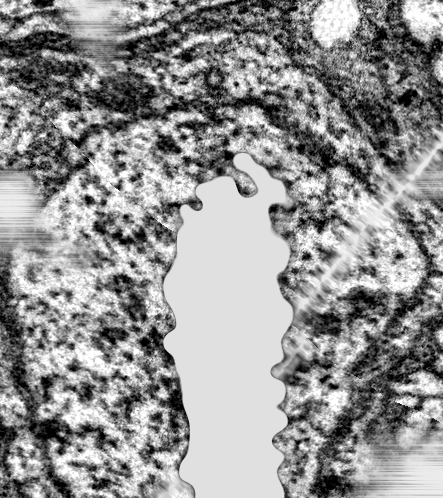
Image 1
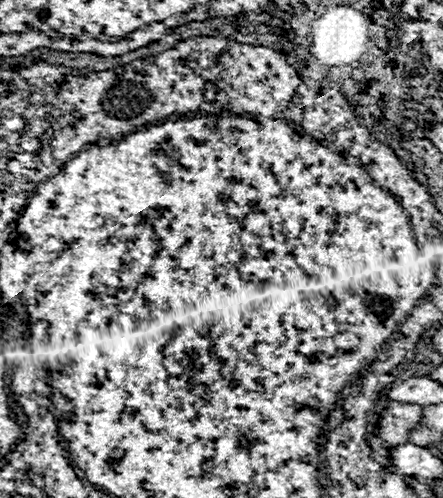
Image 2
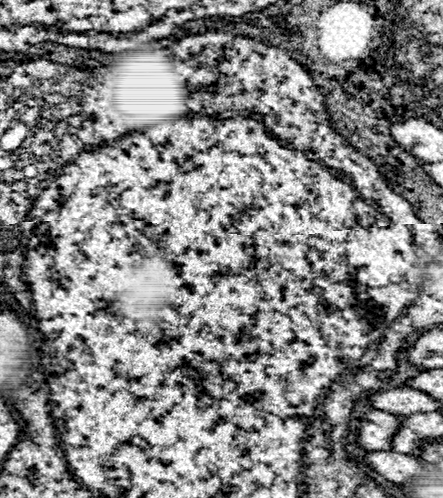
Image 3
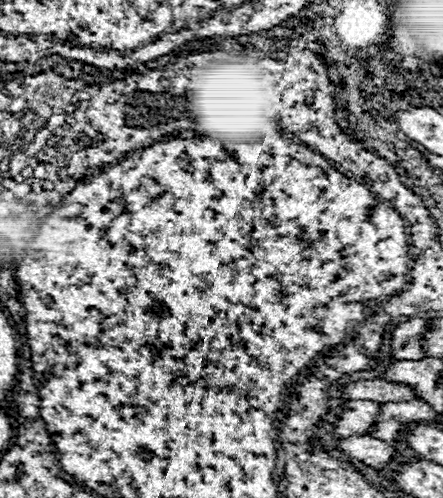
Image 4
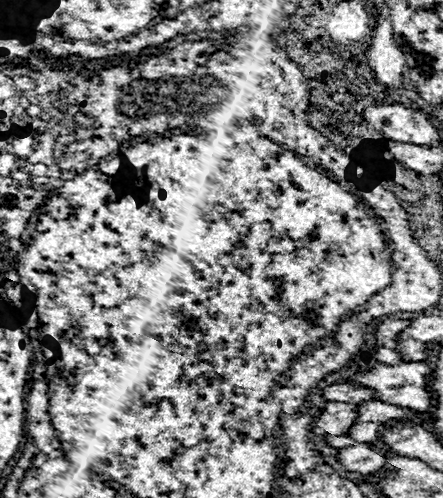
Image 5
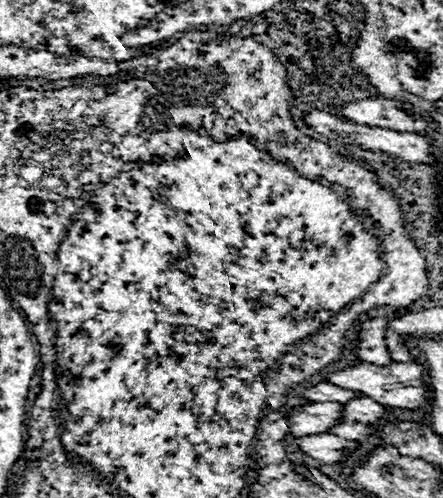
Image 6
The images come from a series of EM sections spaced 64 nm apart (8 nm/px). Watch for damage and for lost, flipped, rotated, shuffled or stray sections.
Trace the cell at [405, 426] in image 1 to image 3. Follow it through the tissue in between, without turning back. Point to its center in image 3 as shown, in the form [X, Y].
[375, 428]

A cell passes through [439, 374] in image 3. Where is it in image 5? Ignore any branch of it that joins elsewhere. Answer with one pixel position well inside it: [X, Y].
[406, 385]

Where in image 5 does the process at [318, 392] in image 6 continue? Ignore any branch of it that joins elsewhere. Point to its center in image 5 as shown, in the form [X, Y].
[347, 393]

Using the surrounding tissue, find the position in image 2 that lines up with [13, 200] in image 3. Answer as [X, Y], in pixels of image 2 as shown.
[6, 208]

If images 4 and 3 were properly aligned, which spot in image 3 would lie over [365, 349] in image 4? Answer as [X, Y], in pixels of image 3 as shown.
[373, 361]

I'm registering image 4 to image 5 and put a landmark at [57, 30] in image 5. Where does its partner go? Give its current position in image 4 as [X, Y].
[69, 39]

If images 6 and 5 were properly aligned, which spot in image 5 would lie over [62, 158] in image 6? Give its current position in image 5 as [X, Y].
[41, 153]

